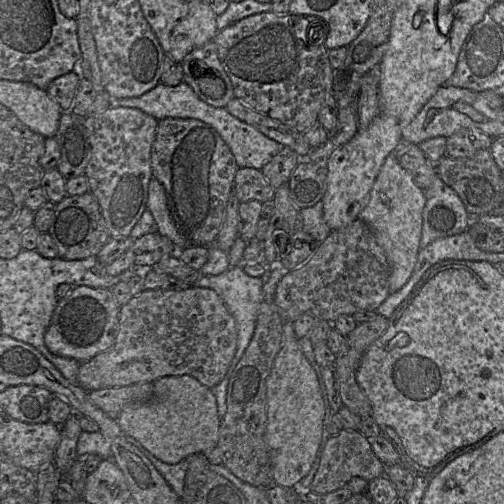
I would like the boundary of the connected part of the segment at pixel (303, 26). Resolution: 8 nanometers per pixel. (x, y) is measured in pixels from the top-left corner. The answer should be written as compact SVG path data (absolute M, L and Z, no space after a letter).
M267 11L250 15L218 30L213 39L219 60L231 81L234 96L253 109L304 133L318 120L319 111L333 89L335 70L325 43L328 30L326 22L317 16Z

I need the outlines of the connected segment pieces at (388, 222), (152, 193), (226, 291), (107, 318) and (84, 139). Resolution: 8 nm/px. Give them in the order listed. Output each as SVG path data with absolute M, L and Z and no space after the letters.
M395 152L390 153L374 182L367 205L358 216L371 229L388 259L390 293L401 289L414 270L420 250L425 205L425 191L416 184L411 173L401 167Z
M154 176L151 177L148 184L147 208L153 215L154 222L157 225L157 232L173 242L175 253L176 251L182 251L184 248L194 245L189 243L173 225L167 206L164 187Z
M232 265L229 269L219 275L202 275L198 280L191 283L192 286L207 287L214 290L222 299L230 314L234 318L236 326L236 346L235 352L229 366L218 384L210 390L216 398L217 411L221 419L226 413L226 393L231 374L239 362L243 352L248 346L255 328L259 306L263 300L263 280L246 274L241 265Z
M80 285L59 299L44 335L48 349L55 355L86 362L113 346L119 326L120 307L108 288Z
M72 109L62 112L60 118L55 137L61 149L61 157L56 168L66 180L84 174L91 157L85 118Z

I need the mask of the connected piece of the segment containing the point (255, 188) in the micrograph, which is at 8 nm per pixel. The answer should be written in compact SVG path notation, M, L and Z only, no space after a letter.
M239 166L232 188L239 199L255 198L264 202L271 201L274 195L274 186L266 179L261 170L254 167Z

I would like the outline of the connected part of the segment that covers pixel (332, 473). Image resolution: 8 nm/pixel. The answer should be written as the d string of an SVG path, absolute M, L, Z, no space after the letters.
M342 429L337 434L329 436L311 481L310 491L316 494L329 493L346 486L355 477L361 477L370 482L384 475L385 467L375 455L368 439L360 431Z

